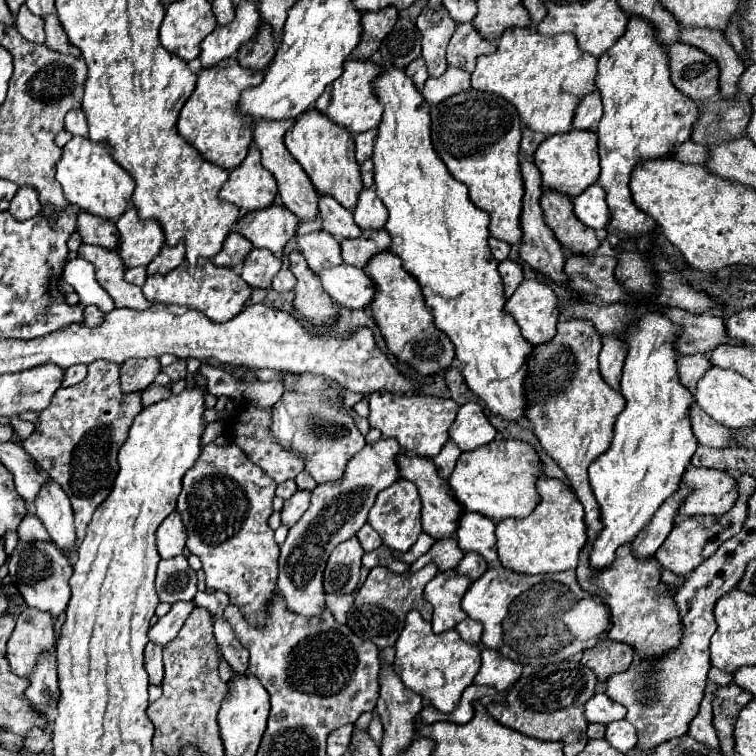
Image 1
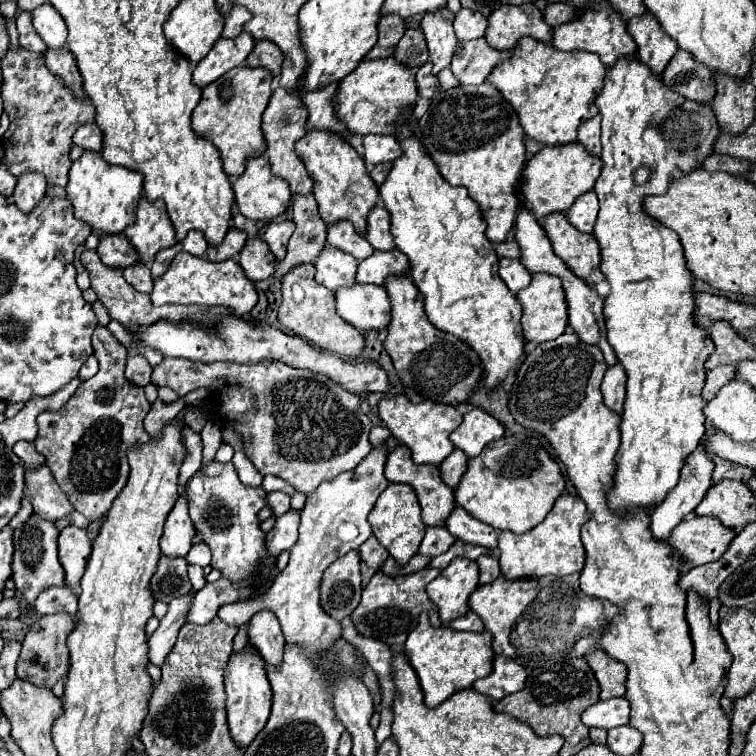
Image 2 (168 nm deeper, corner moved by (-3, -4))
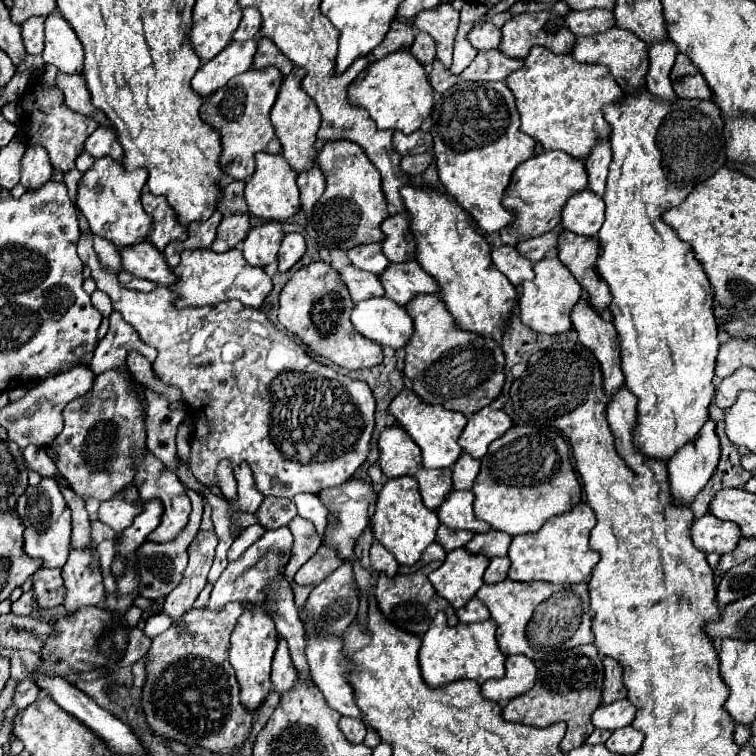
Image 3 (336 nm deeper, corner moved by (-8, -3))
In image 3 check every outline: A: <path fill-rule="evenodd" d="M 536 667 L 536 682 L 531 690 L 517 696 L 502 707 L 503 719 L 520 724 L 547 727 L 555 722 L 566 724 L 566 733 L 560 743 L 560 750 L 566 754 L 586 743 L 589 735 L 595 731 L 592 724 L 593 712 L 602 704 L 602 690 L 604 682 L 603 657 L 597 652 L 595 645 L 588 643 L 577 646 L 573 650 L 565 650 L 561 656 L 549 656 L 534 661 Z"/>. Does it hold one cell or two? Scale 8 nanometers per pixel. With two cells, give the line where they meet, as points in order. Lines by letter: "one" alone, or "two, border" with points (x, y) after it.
A: one

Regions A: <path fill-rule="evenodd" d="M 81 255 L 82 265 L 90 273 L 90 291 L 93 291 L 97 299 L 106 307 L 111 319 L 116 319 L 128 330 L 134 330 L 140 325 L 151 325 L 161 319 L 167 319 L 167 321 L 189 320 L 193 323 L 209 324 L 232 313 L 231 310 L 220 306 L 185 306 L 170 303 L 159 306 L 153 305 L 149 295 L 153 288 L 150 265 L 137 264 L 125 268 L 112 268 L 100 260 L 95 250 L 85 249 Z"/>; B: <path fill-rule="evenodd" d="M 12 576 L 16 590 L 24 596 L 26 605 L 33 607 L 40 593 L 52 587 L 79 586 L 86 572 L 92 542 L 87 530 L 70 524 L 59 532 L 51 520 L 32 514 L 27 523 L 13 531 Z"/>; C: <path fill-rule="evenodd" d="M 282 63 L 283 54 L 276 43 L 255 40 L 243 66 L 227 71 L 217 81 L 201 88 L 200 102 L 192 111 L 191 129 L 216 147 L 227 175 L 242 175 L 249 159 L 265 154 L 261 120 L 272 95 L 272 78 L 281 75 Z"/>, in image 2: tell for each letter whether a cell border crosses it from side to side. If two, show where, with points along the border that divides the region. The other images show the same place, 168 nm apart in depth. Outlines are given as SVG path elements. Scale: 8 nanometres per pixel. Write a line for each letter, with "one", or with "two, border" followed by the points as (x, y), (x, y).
A: two, border (123, 268), (123, 278), (139, 292), (148, 294)
B: two, border (59, 532), (56, 539), (58, 559), (64, 571), (64, 582), (67, 585)
C: two, border (244, 65), (262, 67), (273, 75)

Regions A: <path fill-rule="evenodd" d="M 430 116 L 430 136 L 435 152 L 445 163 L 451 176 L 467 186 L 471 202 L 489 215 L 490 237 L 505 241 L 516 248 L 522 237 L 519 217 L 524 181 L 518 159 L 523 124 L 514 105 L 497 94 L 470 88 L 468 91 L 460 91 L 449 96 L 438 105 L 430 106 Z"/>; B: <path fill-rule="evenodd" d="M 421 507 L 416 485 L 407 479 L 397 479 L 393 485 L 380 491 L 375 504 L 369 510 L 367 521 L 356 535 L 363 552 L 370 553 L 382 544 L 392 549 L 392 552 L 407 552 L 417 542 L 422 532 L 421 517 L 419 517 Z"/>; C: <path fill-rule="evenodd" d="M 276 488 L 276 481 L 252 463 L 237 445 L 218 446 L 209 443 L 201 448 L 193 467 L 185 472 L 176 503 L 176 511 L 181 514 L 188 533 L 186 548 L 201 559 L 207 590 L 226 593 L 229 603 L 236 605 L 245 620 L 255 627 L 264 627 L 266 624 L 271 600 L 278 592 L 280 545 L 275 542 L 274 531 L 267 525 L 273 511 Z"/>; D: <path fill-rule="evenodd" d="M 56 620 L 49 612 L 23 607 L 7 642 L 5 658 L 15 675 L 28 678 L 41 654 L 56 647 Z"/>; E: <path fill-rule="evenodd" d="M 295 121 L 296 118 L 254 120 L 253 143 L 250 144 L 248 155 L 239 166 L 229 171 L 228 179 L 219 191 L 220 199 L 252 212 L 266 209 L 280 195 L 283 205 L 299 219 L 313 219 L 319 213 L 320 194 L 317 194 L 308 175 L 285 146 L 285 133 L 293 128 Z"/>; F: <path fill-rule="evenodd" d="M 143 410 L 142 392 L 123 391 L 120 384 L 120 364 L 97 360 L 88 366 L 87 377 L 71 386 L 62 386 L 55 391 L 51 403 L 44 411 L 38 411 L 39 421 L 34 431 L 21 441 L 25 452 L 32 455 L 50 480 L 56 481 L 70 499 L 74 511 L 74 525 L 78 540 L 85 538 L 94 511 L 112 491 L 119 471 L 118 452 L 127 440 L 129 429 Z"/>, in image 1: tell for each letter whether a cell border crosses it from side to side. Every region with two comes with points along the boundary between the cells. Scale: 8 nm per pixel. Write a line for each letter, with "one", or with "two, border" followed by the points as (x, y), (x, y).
A: one
B: two, border (366, 521), (380, 536), (382, 543)
C: one
D: one
E: two, border (253, 143), (260, 154), (260, 162), (276, 180), (278, 194)
F: one

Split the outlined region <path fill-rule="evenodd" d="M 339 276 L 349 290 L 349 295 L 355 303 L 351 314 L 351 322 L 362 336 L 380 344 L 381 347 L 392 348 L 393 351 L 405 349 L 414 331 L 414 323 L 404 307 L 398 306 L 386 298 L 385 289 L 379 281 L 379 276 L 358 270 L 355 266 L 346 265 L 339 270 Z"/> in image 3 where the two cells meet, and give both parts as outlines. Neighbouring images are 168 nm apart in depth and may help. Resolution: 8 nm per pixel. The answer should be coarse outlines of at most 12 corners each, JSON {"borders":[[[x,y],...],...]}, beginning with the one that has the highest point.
{"borders":[[[346,265],[338,272],[354,303],[385,296],[379,276]],[[383,297],[355,303],[351,322],[362,336],[405,349],[414,323]]]}

